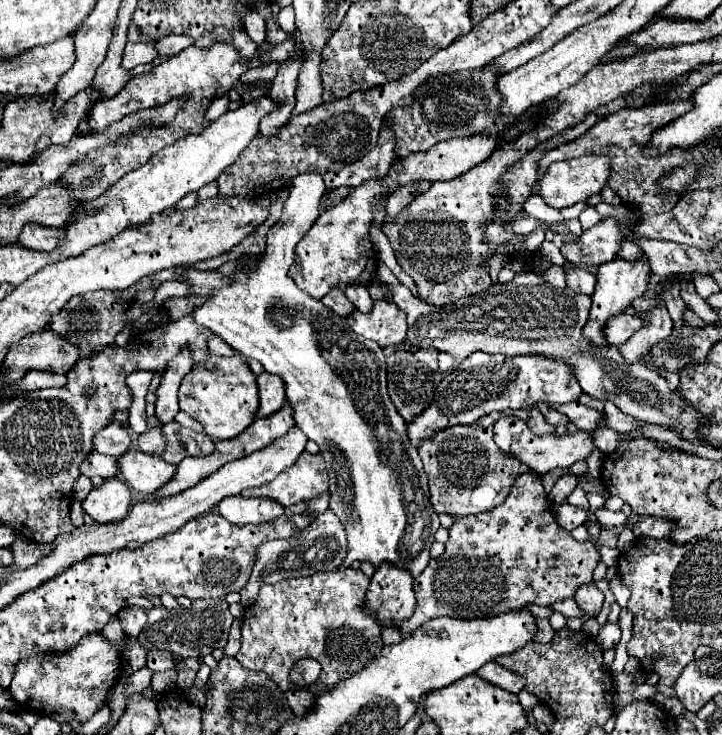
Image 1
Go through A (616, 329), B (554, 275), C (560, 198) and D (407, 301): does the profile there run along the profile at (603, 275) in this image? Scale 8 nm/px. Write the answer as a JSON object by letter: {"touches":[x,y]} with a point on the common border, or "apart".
{"A":{"touches":[606,324]},"B":"apart","C":"apart","D":{"touches":[584,325]}}

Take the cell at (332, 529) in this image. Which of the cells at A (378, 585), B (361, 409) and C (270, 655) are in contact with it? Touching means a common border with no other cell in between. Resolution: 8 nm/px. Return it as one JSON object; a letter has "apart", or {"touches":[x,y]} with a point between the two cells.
{"A":"apart","B":{"touches":[346,533]},"C":{"touches":[289,578]}}

